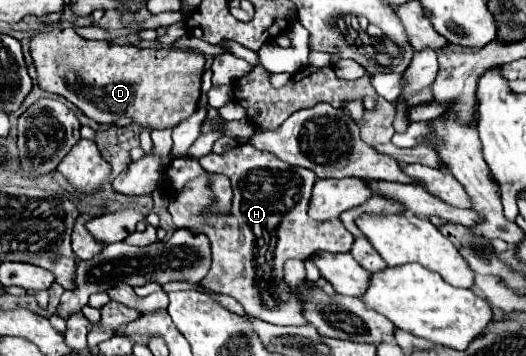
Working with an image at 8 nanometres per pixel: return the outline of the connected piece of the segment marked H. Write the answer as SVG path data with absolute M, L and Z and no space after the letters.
M236 145L234 149L216 155L208 153L200 159L200 165L204 173L210 175L224 175L232 183L232 207L226 217L218 217L214 213L214 219L204 219L200 213L210 205L210 181L206 177L196 177L194 181L188 181L186 189L178 193L178 197L170 197L168 211L172 215L174 227L188 227L190 231L200 231L206 233L206 237L212 243L212 267L208 275L202 279L202 285L206 289L212 289L216 293L224 293L234 297L238 303L244 305L244 309L272 325L304 325L302 317L302 303L298 299L298 293L290 291L288 285L284 285L282 279L282 260L310 258L316 251L327 251L330 253L348 253L354 243L354 235L342 225L340 219L334 221L314 221L308 215L308 203L310 203L310 193L312 185L316 181L314 173L310 169L298 169L294 165L286 165L284 161L278 161L272 153L254 149L252 145Z

